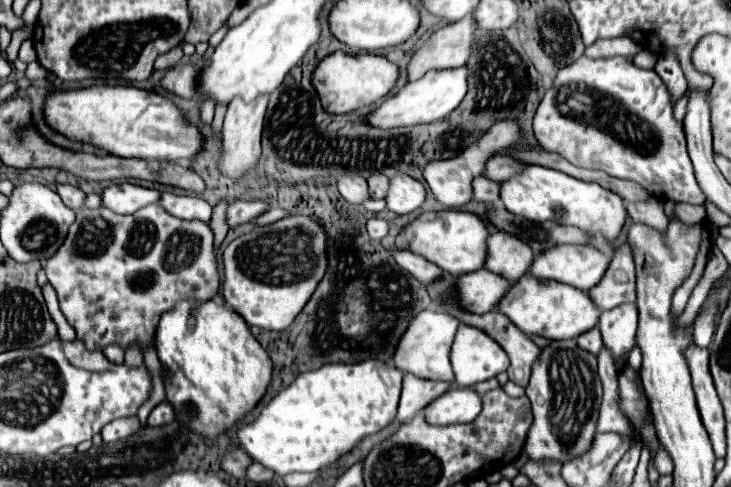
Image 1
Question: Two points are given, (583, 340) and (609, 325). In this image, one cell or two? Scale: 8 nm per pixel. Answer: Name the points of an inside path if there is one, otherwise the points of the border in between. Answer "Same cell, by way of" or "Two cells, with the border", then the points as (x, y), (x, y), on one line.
Two cells, with the border (598, 327), (602, 336), (602, 343), (604, 347)

